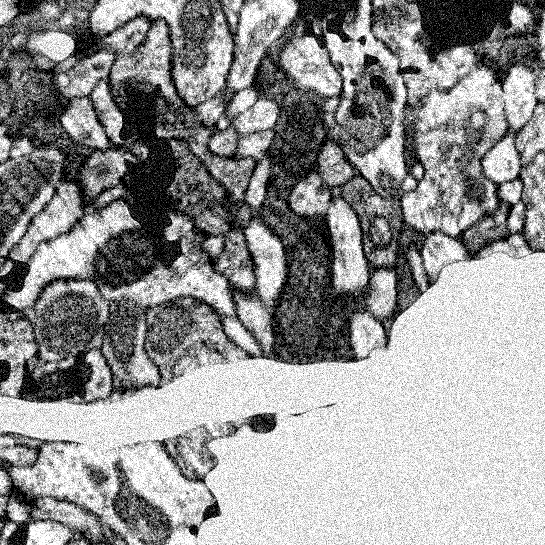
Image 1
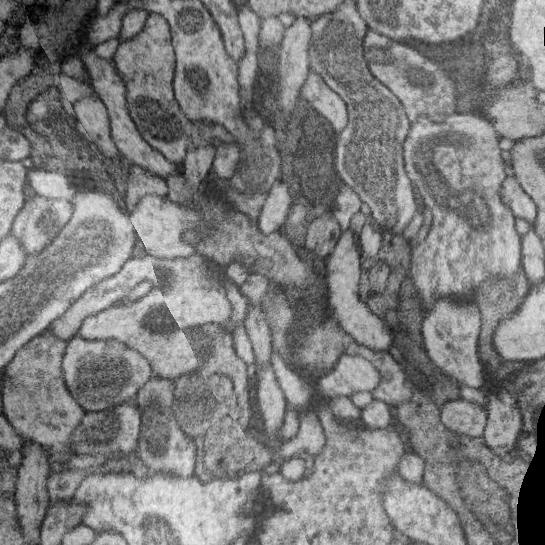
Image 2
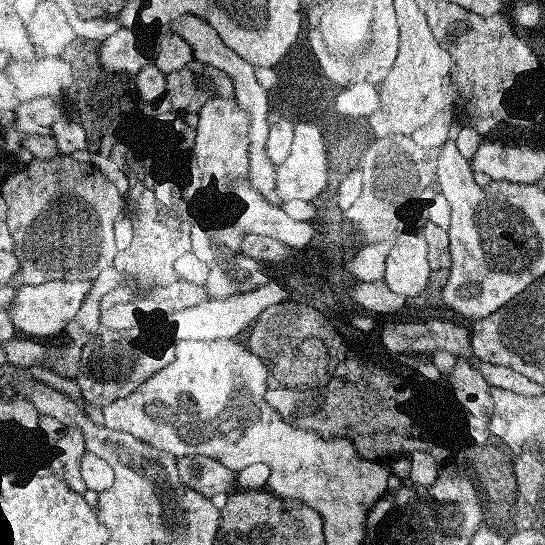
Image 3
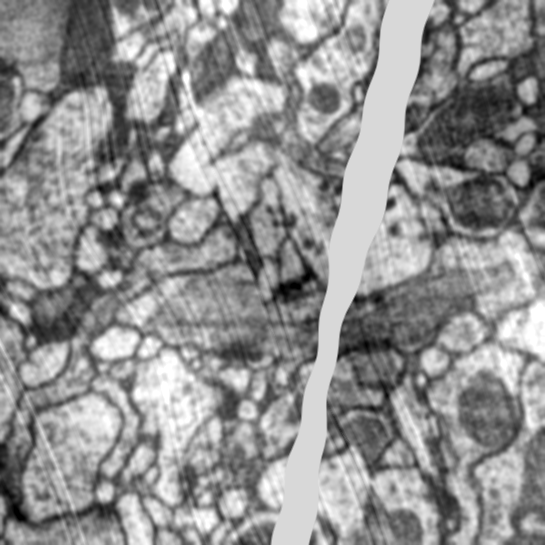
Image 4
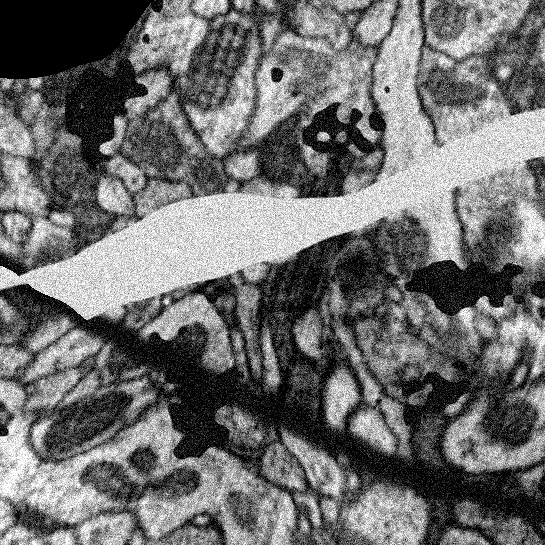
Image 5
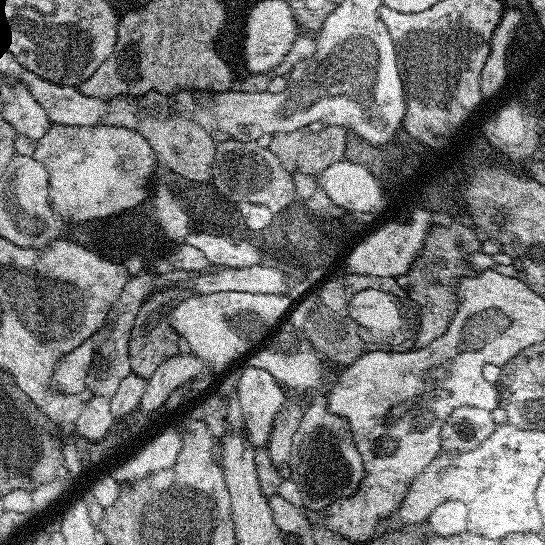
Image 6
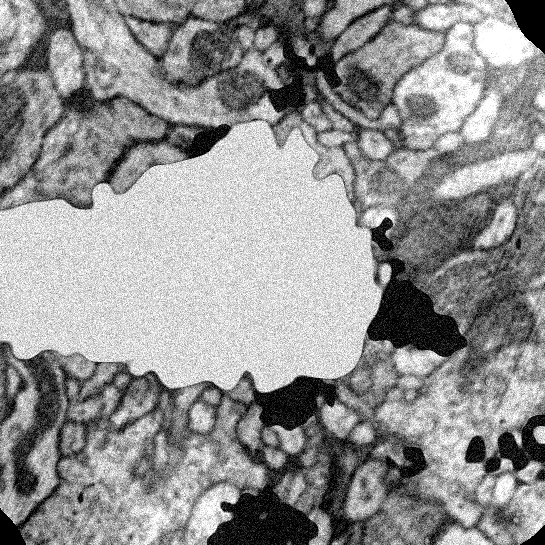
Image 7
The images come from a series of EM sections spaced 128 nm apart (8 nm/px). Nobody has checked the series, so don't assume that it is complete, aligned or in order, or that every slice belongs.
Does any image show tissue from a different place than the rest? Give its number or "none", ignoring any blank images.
none

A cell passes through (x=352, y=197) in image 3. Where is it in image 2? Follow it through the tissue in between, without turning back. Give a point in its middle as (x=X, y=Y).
(x=323, y=235)

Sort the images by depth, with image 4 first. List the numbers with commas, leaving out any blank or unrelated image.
4, 7, 2, 1, 5, 6, 3

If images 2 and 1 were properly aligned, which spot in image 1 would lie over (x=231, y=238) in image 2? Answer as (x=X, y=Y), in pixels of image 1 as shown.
(x=207, y=209)

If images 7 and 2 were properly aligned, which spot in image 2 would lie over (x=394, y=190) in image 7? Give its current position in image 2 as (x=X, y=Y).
(x=264, y=169)

